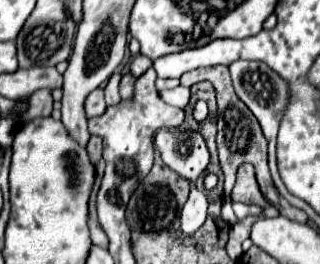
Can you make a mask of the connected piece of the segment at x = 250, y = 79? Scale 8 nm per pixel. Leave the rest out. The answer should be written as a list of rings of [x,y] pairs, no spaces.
[[[237,60],[229,66],[229,72],[231,72],[231,80],[233,80],[233,88],[237,92],[237,96],[245,102],[245,106],[255,114],[255,118],[259,120],[261,128],[263,128],[263,134],[269,142],[269,168],[271,168],[271,178],[273,178],[273,184],[275,188],[279,190],[279,194],[291,204],[297,208],[297,198],[289,194],[289,190],[285,188],[285,184],[281,182],[279,178],[279,172],[277,172],[277,164],[275,164],[275,140],[277,140],[277,130],[279,130],[279,122],[281,122],[281,116],[285,112],[285,104],[287,104],[287,98],[289,98],[289,88],[285,84],[285,80],[281,76],[277,76],[267,64],[263,62],[247,62],[247,60]]]

